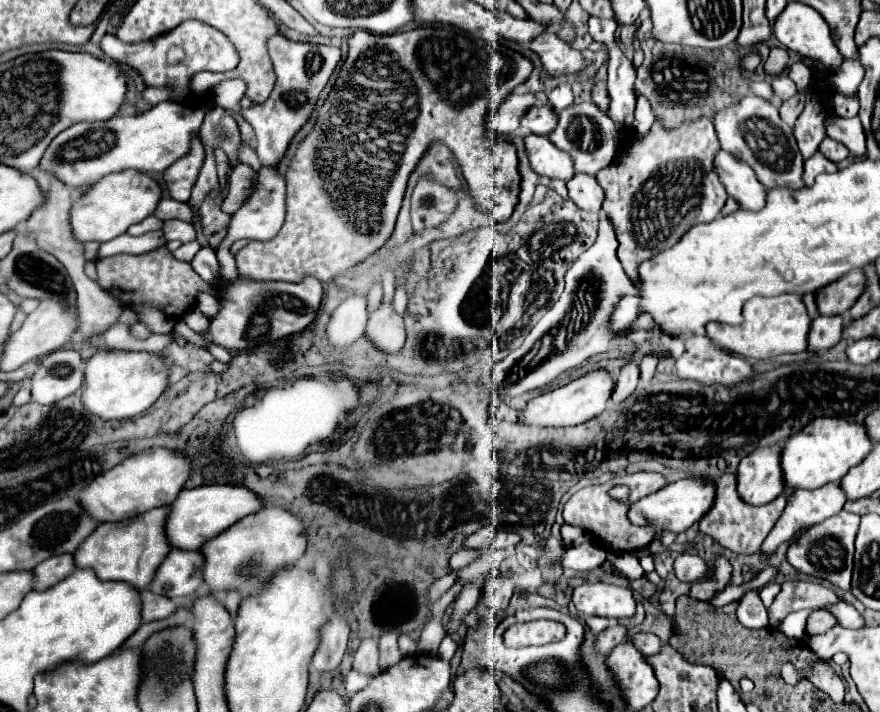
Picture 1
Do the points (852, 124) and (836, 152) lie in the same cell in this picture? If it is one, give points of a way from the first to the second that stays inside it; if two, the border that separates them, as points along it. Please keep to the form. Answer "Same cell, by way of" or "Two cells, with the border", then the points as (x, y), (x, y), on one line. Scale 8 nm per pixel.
Two cells, with the border (826, 137), (832, 138), (833, 140), (836, 140), (837, 142), (844, 144), (849, 149), (850, 154)

